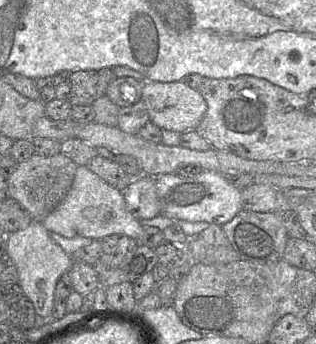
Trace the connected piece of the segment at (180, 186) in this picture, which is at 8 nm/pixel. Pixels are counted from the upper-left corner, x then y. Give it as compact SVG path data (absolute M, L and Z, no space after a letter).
M204 170L195 177L182 178L175 173L153 177L162 206L161 215L167 218L222 226L243 210L241 190L230 184L224 174Z

